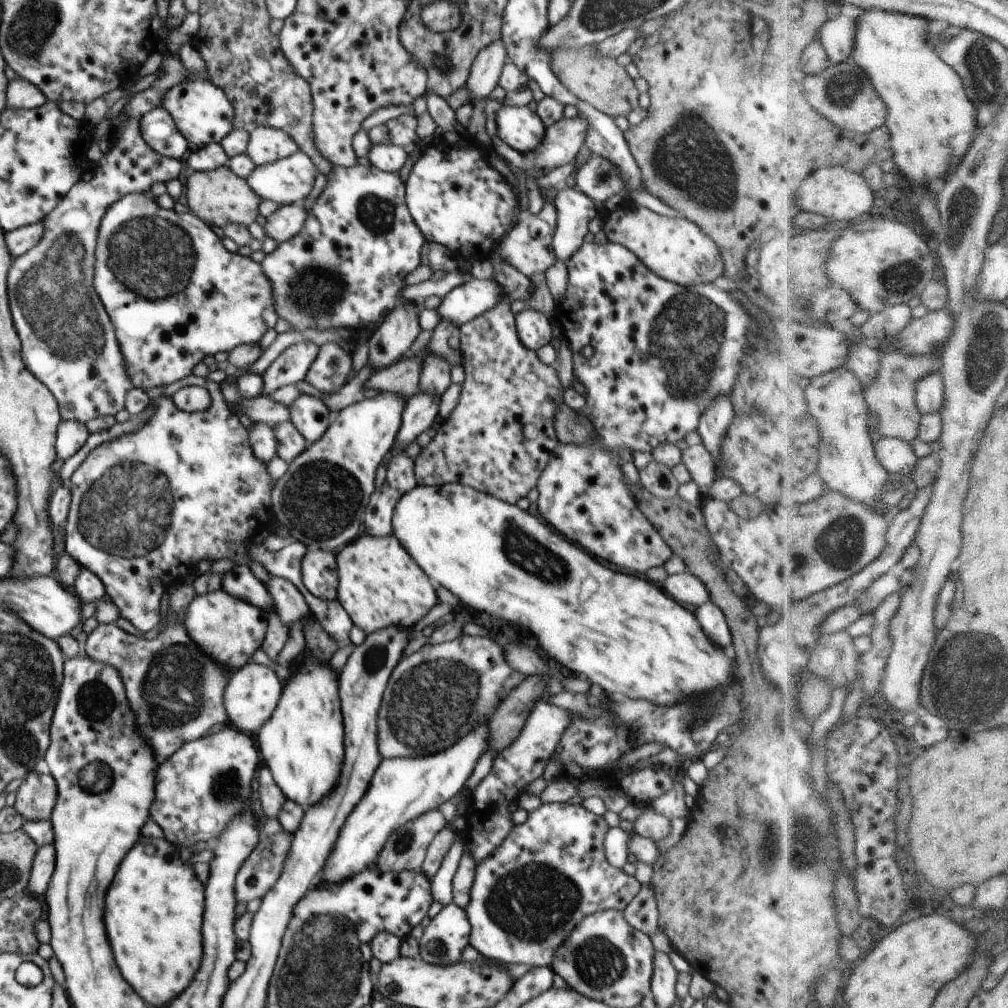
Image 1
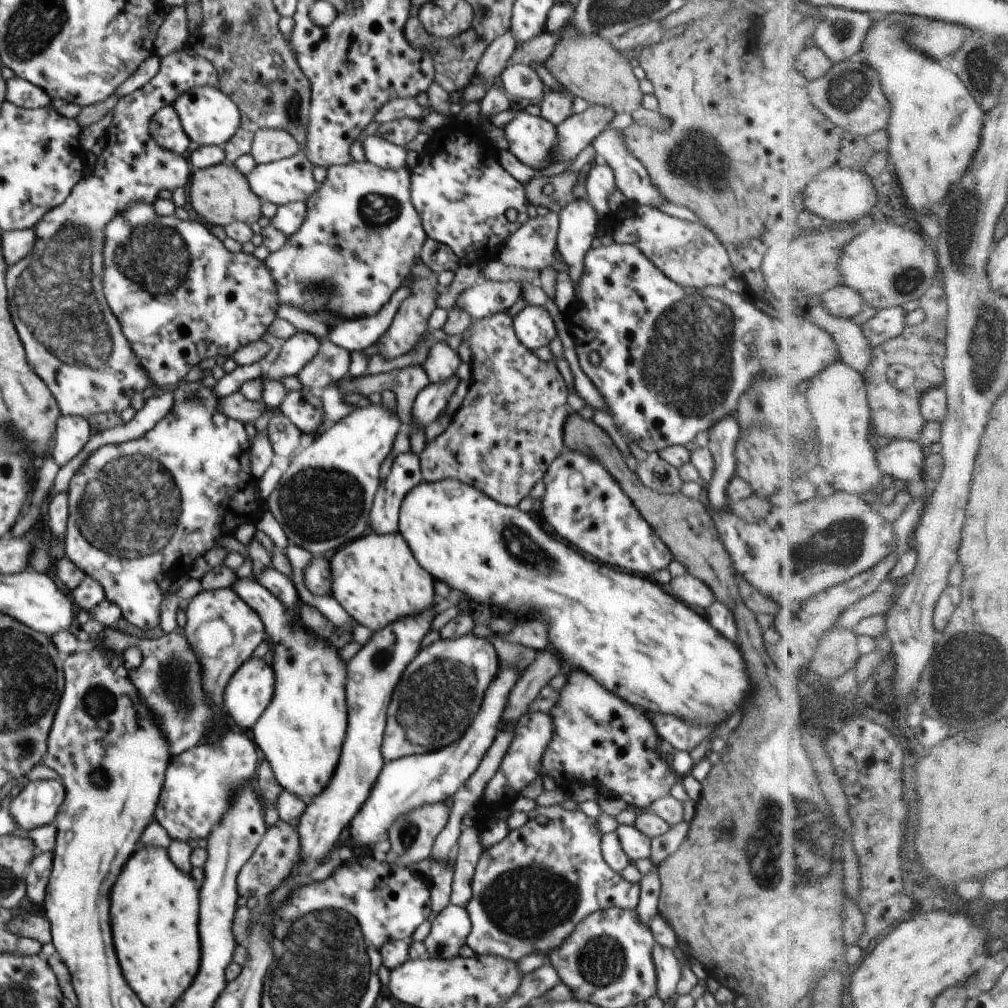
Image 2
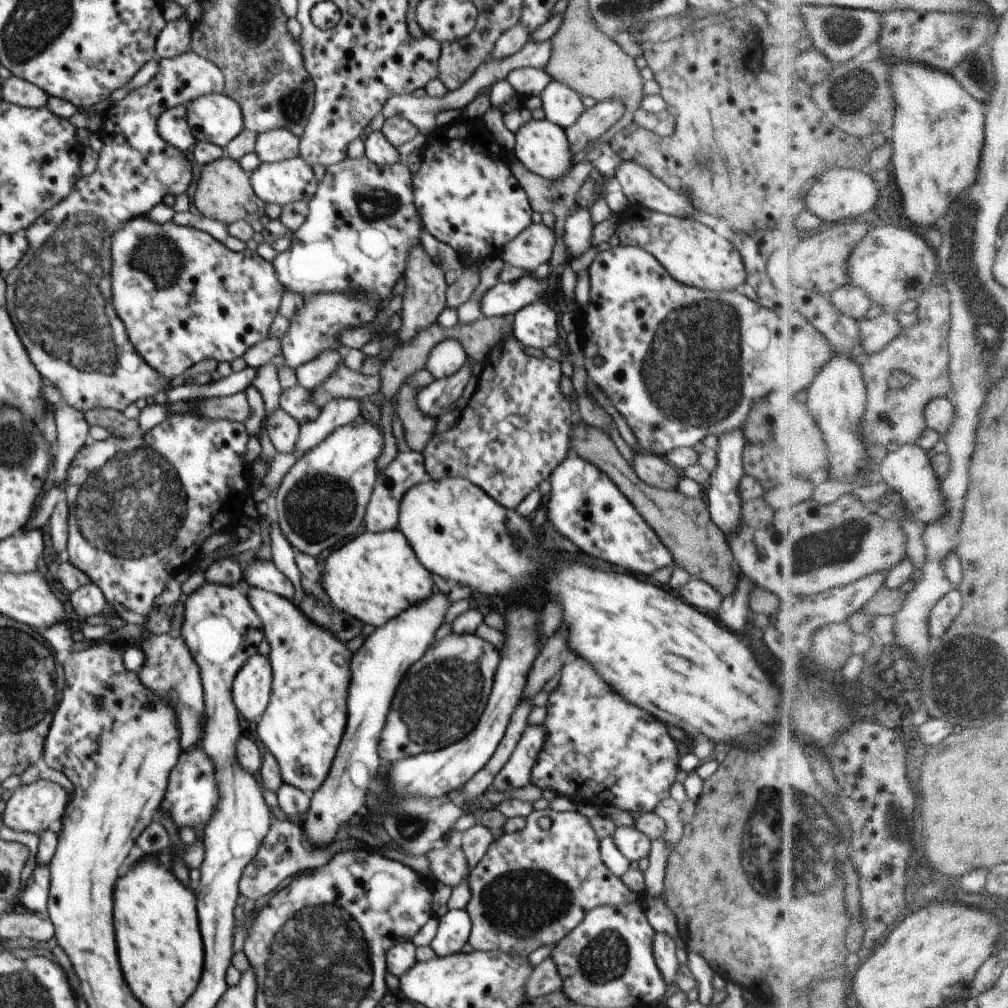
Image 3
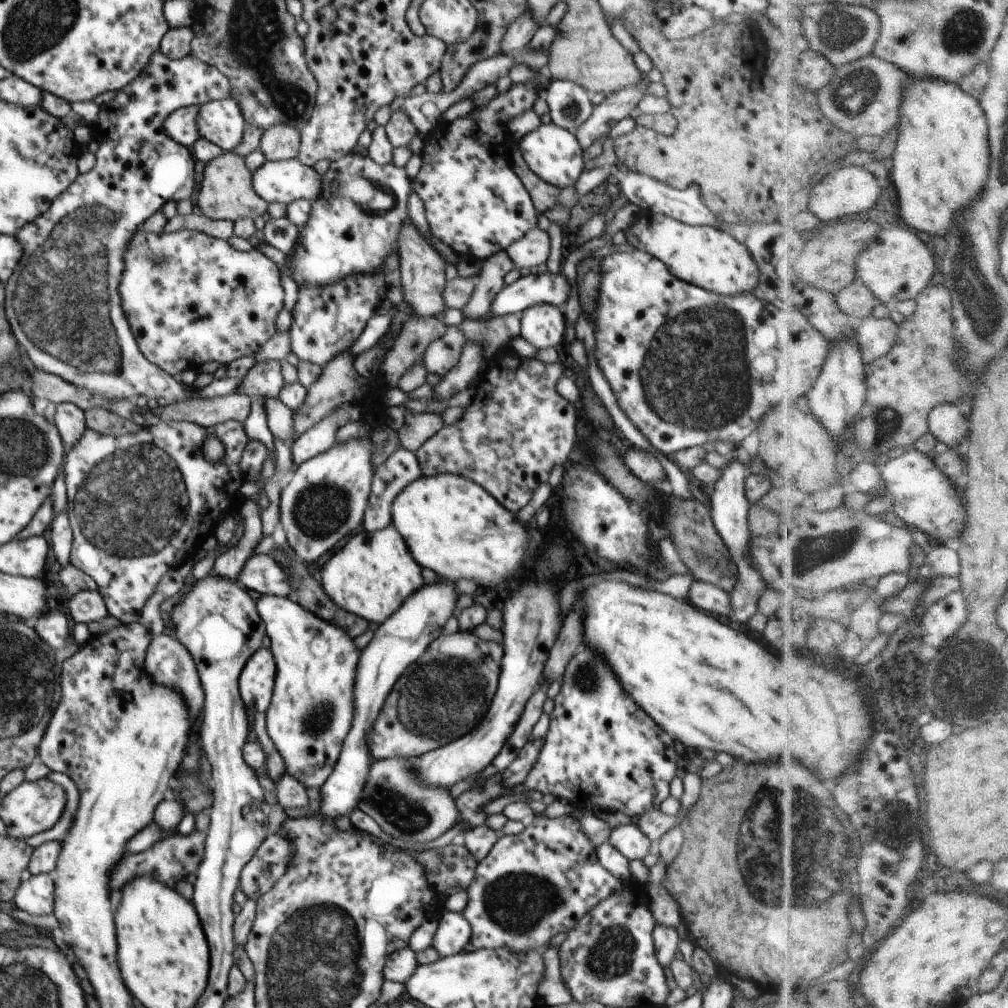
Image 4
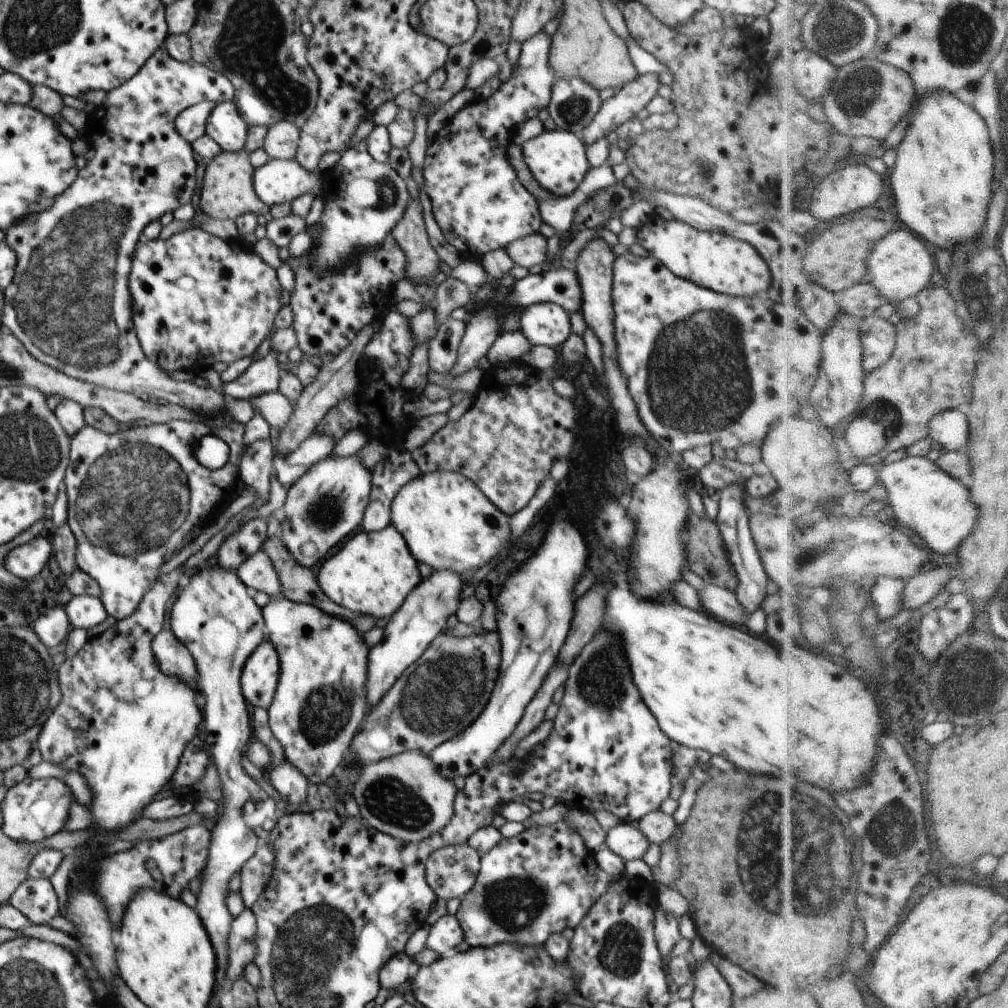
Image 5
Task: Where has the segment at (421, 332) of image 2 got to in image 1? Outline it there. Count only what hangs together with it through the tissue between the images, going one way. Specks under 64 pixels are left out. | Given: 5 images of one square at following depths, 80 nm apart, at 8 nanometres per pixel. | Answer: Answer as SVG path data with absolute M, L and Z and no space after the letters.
M412 301L393 308L367 340L369 356L364 359L366 364L375 365L380 370L401 360L420 334L418 313L423 309L424 306L419 307Z

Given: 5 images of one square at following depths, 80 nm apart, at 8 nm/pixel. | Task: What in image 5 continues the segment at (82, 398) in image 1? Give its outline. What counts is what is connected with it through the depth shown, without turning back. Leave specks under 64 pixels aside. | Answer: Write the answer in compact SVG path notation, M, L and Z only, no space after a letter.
M164 44L152 54L152 56L144 63L144 66L129 81L118 86L114 90L107 93L107 97L97 106L89 116L89 123L86 128L85 139L90 148L94 148L95 155L91 160L87 160L86 167L78 171L76 182L72 182L70 188L55 197L54 204L50 210L42 211L38 214L33 214L30 217L24 217L21 221L10 225L8 229L4 230L6 242L10 242L10 246L16 252L16 274L14 274L14 282L6 288L6 298L4 298L4 310L2 310L2 324L26 346L26 350L37 358L40 362L59 370L60 372L71 376L72 378L96 385L102 388L114 389L117 391L124 391L138 396L139 394L148 394L149 398L158 398L159 402L172 403L187 409L192 409L196 413L201 413L210 427L225 427L233 422L233 418L225 413L225 403L227 402L222 391L217 391L213 387L202 387L196 385L192 381L176 382L171 380L168 375L154 362L146 358L142 350L140 341L138 340L136 329L132 318L131 309L131 294L129 293L129 274L131 273L131 266L133 261L133 254L136 250L136 245L140 242L142 231L145 230L151 222L158 221L166 212L174 212L178 207L187 205L191 202L194 194L194 187L196 186L196 168L198 168L199 158L194 152L193 146L178 132L175 127L176 117L188 107L192 105L210 101L218 102L232 101L234 98L233 84L221 74L210 70L207 66L197 63L194 60L188 62L180 62L172 58L165 49Z

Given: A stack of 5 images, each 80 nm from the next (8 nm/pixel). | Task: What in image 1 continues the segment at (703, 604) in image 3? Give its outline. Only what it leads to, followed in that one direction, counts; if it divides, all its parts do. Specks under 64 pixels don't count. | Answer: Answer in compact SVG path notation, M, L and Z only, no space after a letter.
M688 570L680 574L668 575L660 586L674 600L692 610L711 600L706 585Z

